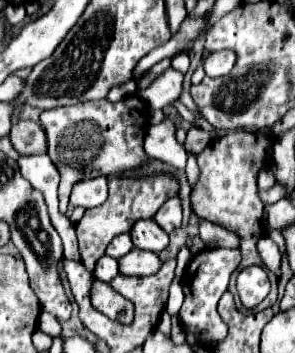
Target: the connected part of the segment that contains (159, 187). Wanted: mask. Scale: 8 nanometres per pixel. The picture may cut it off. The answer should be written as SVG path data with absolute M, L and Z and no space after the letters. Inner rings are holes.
M157 174L149 178L113 178L109 180L109 198L99 208L91 208L85 212L81 222L75 226L79 236L79 250L83 258L83 266L93 272L97 260L105 254L107 244L113 236L129 232L131 226L141 218L153 218L155 212L163 206L165 200L177 196L179 184L171 174Z

